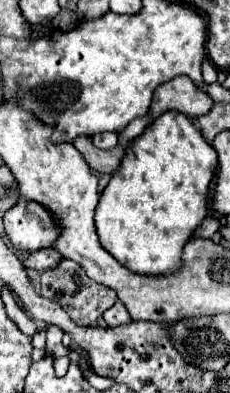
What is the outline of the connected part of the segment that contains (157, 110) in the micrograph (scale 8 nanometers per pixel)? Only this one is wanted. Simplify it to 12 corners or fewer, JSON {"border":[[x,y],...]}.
{"border":[[188,76],[156,88],[148,120],[168,110],[194,120],[212,98]]}

